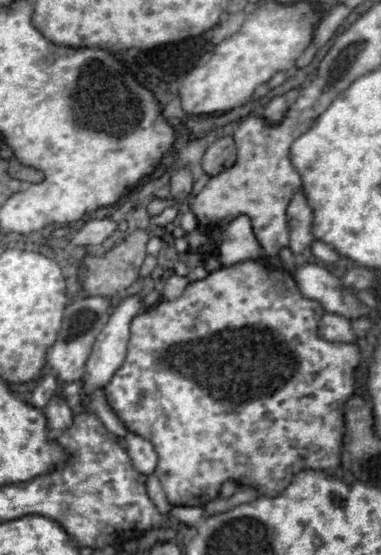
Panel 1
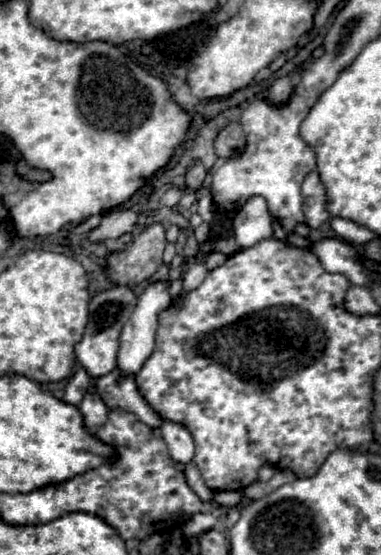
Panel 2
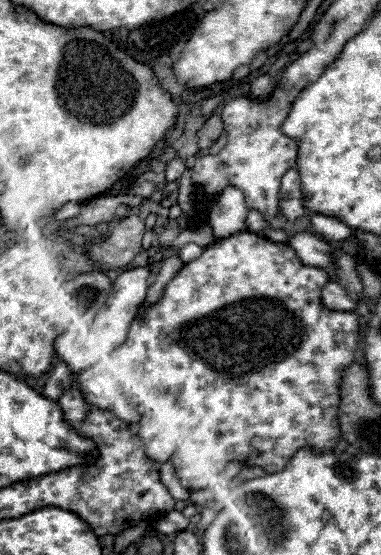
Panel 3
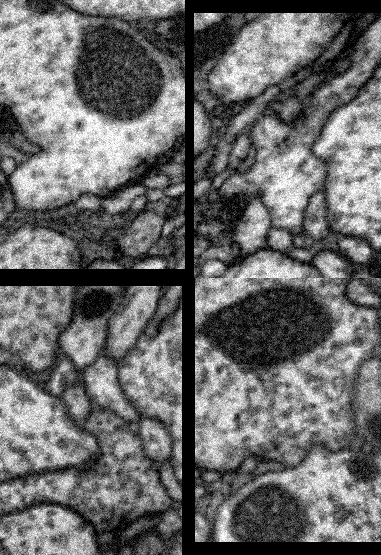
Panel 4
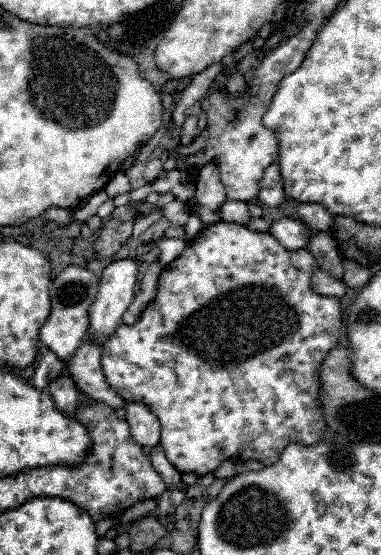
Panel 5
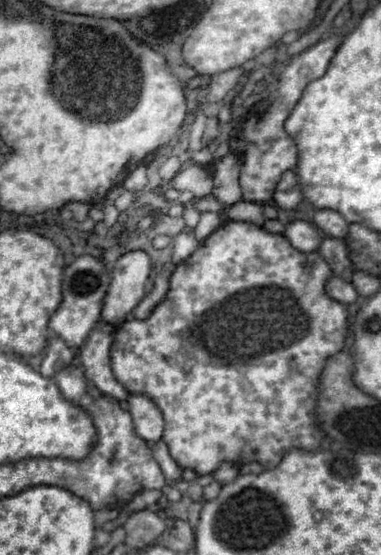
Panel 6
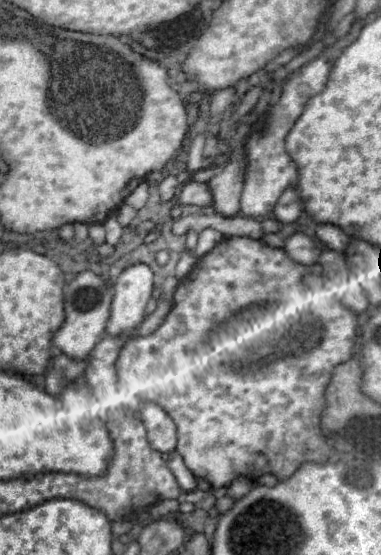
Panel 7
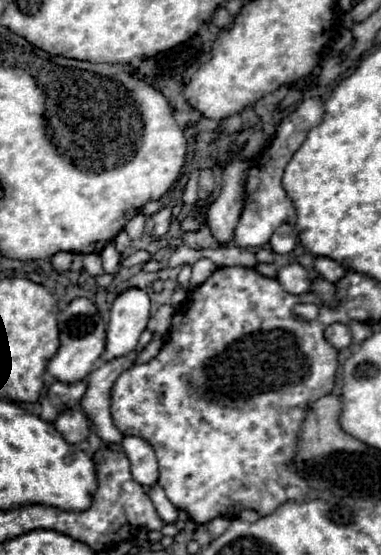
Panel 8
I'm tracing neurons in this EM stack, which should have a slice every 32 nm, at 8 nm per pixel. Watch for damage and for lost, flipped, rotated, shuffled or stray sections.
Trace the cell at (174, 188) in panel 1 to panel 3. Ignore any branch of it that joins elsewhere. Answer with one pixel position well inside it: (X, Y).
(175, 170)

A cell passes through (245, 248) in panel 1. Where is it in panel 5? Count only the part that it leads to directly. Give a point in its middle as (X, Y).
(210, 194)

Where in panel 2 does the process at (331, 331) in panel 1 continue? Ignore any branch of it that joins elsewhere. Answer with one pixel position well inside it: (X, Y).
(360, 301)

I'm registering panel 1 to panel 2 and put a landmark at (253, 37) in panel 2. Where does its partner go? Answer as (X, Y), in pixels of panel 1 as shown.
(252, 56)

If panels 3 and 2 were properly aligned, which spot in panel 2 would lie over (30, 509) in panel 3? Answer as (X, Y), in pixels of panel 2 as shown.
(57, 514)

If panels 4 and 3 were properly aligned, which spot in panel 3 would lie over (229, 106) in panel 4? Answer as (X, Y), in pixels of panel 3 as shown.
(199, 89)

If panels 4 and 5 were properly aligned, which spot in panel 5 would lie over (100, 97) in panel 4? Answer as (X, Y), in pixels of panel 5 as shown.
(56, 107)

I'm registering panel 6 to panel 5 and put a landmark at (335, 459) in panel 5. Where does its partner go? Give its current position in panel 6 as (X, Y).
(335, 465)

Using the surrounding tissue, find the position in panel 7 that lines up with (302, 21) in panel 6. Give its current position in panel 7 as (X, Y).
(300, 35)

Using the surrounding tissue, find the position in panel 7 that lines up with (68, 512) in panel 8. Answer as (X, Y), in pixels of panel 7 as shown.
(87, 480)

